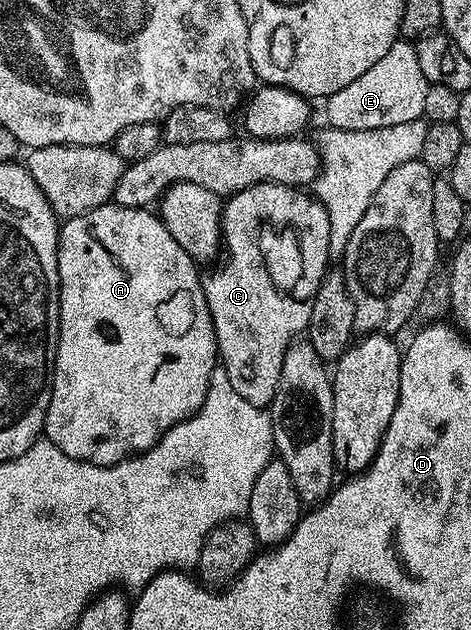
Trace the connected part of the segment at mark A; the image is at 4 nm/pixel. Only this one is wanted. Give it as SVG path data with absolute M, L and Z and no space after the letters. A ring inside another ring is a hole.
M111 201L80 217L65 220L58 233L58 348L46 414L45 438L50 439L52 445L60 449L60 453L68 453L68 457L76 461L101 467L112 467L123 459L155 447L165 431L192 418L200 409L200 405L204 405L210 378L220 363L216 335L217 331L212 325L212 317L208 313L204 297L199 264L176 243L153 210L146 207L119 207Z

